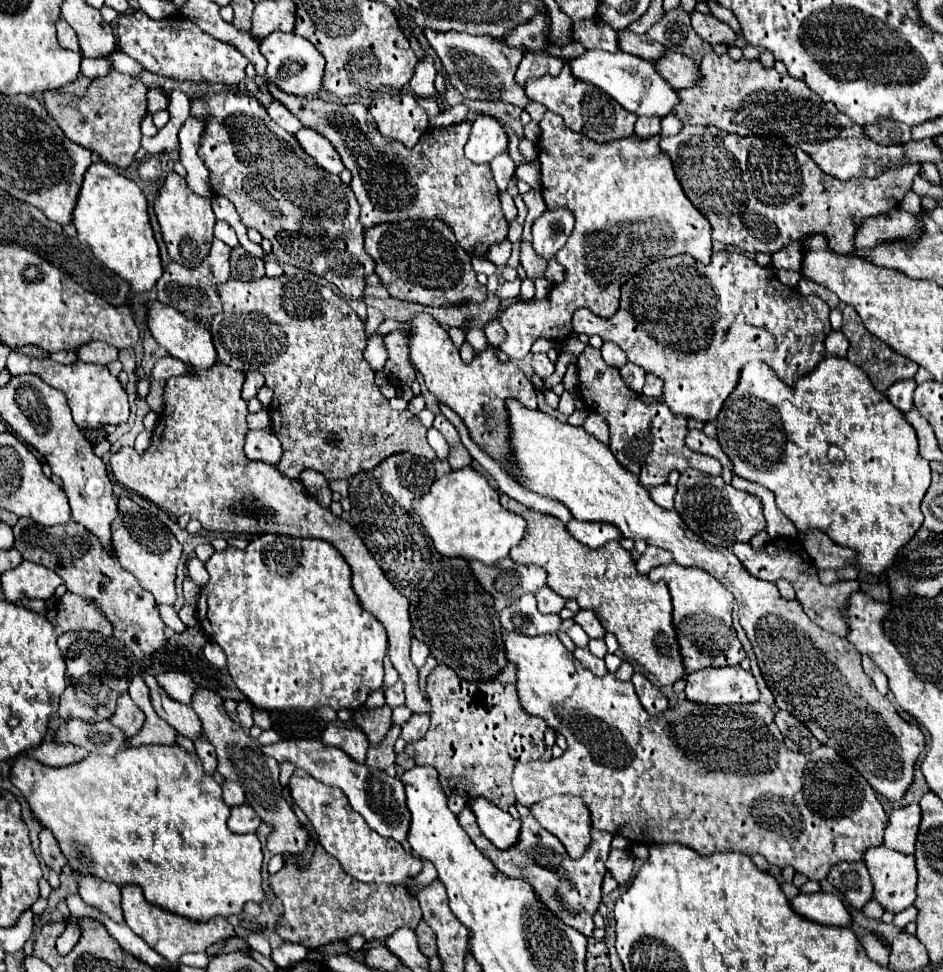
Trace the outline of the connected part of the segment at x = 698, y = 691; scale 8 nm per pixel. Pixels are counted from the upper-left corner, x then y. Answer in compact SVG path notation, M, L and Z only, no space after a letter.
M741 666L705 668L687 676L685 698L707 706L753 704L759 700L759 690L753 674Z

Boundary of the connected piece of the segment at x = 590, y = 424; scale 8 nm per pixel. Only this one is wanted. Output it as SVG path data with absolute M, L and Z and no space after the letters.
M589 410L587 418L585 418L585 422L583 422L583 428L585 428L585 432L589 432L589 434L591 434L591 436L595 436L597 440L601 440L603 444L609 444L609 430L607 430L607 422L603 420L603 416L601 416L601 414L597 414L597 412L591 412L591 410Z

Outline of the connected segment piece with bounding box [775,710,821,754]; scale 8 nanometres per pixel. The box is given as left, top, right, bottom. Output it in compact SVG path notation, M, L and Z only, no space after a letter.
M779 710L775 714L775 724L777 724L779 732L783 734L783 742L789 750L807 754L811 750L821 748L821 744L811 736L811 732L797 718L793 718L789 712Z

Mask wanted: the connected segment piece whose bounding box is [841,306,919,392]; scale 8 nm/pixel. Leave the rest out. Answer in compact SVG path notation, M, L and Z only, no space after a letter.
M845 306L843 308L843 328L841 332L847 336L849 340L849 352L847 352L847 360L857 364L871 380L871 384L879 390L879 392L885 392L891 384L899 382L899 380L911 380L915 374L917 374L917 364L901 354L897 354L895 350L891 350L887 344L883 344L879 338L875 338L871 332L867 332L867 328L863 326L859 314L851 308L851 306Z

